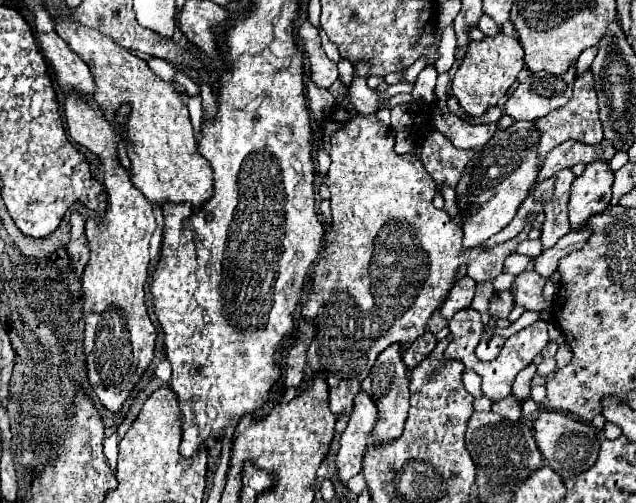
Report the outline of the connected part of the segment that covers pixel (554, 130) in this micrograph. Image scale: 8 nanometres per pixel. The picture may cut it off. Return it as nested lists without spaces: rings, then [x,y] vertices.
[[[584,72],[576,76],[574,82],[574,94],[568,100],[568,104],[564,108],[558,108],[554,112],[550,112],[548,116],[540,118],[534,122],[534,128],[540,132],[540,142],[538,142],[538,168],[544,164],[546,154],[566,142],[566,140],[580,140],[584,144],[600,144],[602,142],[602,124],[598,118],[598,104],[596,104],[596,90],[594,90],[594,78],[592,72]]]

